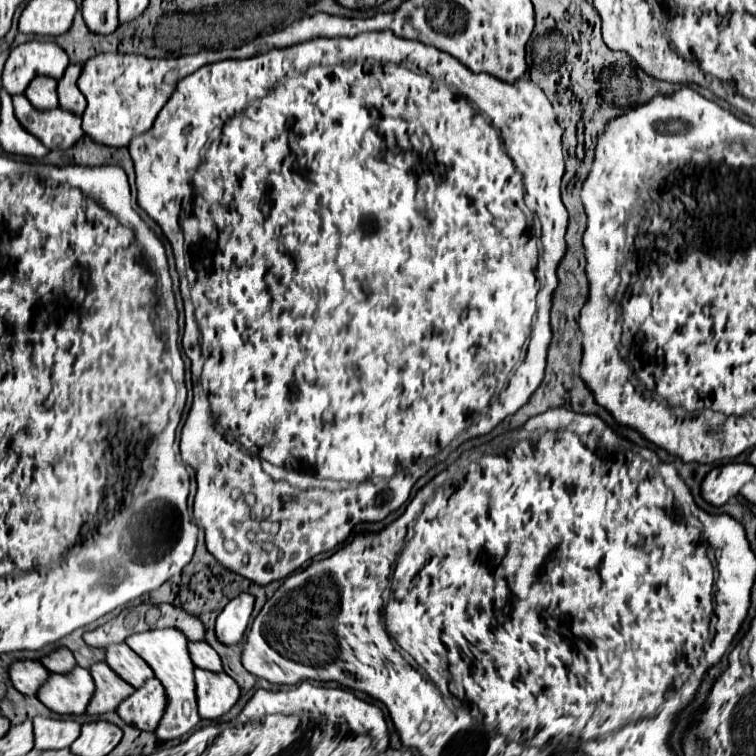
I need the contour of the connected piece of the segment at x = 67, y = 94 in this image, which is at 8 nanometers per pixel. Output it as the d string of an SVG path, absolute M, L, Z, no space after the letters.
M71 63L65 69L65 73L63 73L63 77L59 79L59 85L57 85L59 107L65 109L65 111L71 111L71 113L77 113L77 115L81 115L85 111L85 97L77 89L79 73L81 73L81 65Z

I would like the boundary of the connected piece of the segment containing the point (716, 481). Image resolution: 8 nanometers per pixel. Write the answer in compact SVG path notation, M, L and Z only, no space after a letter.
M751 463L719 465L711 469L703 479L701 493L711 505L721 507L729 501L729 497L735 497L747 481L753 479L753 473L755 467Z

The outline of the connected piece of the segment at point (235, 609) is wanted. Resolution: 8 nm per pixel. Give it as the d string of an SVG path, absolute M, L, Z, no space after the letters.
M241 593L231 599L217 617L217 637L225 645L235 645L243 639L247 623L255 607L255 597L251 593Z

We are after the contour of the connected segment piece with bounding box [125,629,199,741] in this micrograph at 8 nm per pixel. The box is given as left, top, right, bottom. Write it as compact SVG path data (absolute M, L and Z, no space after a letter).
M149 629L143 633L133 633L131 637L125 639L125 643L139 653L151 667L155 677L163 683L169 695L169 705L167 713L163 715L163 721L159 723L159 729L155 735L161 741L169 739L179 739L187 731L191 731L199 723L199 713L197 713L197 695L195 695L195 665L189 655L189 639L183 631L179 629Z

